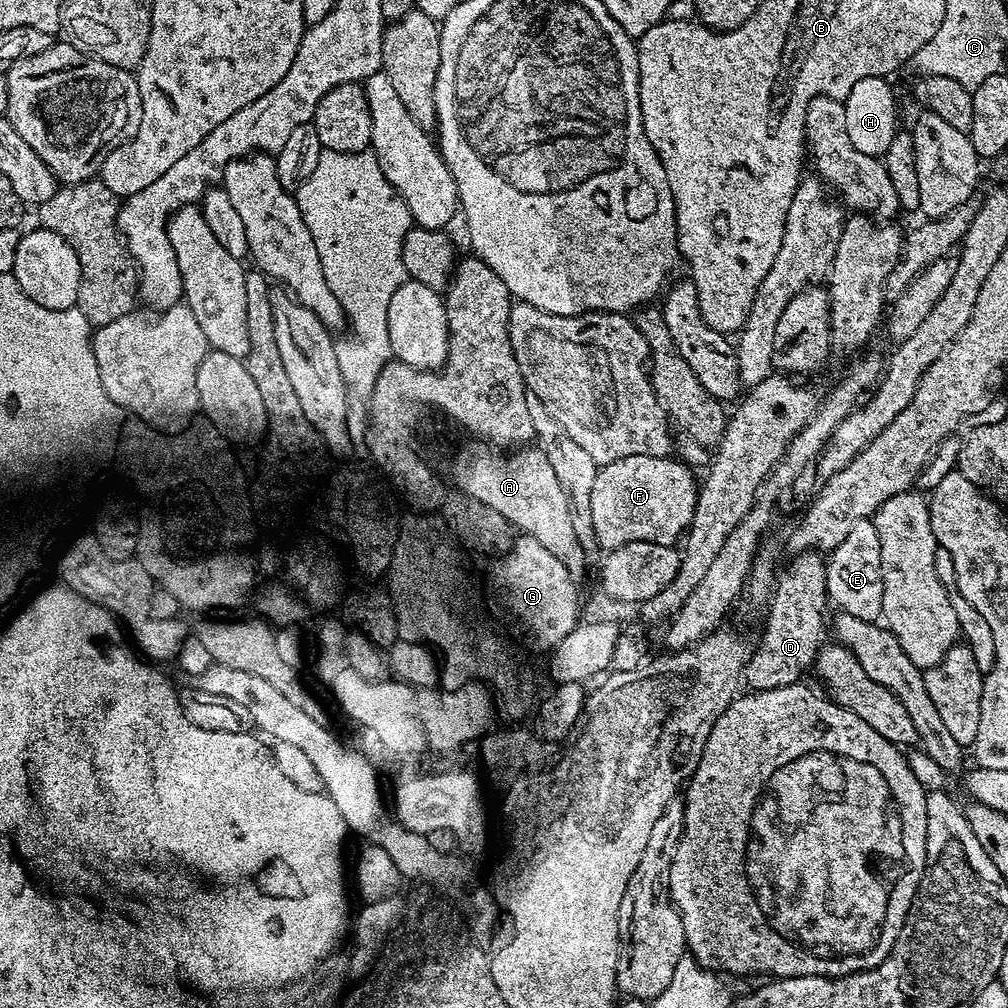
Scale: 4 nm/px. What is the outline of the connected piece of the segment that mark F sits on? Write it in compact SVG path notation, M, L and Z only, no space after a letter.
M634 454L597 467L590 508L601 549L626 546L626 542L675 545L687 533L696 510L698 476L696 480L695 474L676 459L675 455Z

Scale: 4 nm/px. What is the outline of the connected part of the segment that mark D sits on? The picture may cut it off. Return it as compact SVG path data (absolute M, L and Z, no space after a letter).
M797 552L791 557L788 569L779 573L767 609L768 622L760 636L760 645L755 645L749 655L748 665L742 677L753 692L774 690L790 686L801 679L804 671L811 669L825 643L824 604L828 599L828 565L821 553Z

